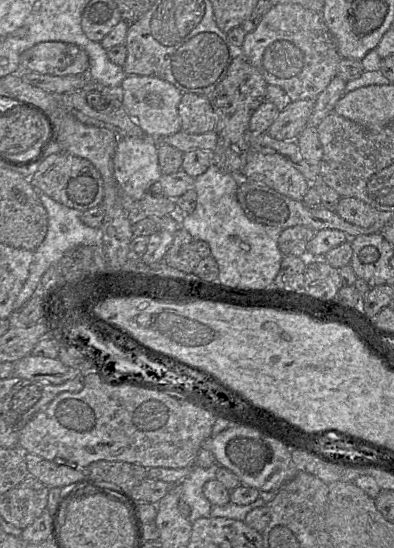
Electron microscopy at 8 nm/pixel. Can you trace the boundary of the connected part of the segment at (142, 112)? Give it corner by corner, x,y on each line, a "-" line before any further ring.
127,75
121,83
118,93
126,111
146,136
163,138
182,131
178,107
183,93
171,83
156,77

